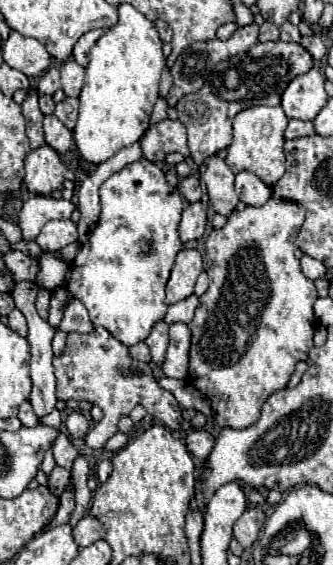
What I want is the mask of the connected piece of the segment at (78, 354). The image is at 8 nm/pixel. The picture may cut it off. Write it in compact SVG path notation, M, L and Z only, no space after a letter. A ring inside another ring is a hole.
M96 327L94 333L68 333L66 349L60 357L54 357L54 373L58 379L58 399L62 401L88 401L98 405L104 411L104 417L98 425L94 425L84 443L90 449L102 449L104 443L118 431L118 421L122 415L130 415L134 405L144 405L144 409L166 425L170 431L180 429L182 425L182 409L174 395L162 389L148 363L140 363L128 355L128 347L114 339L104 327Z

